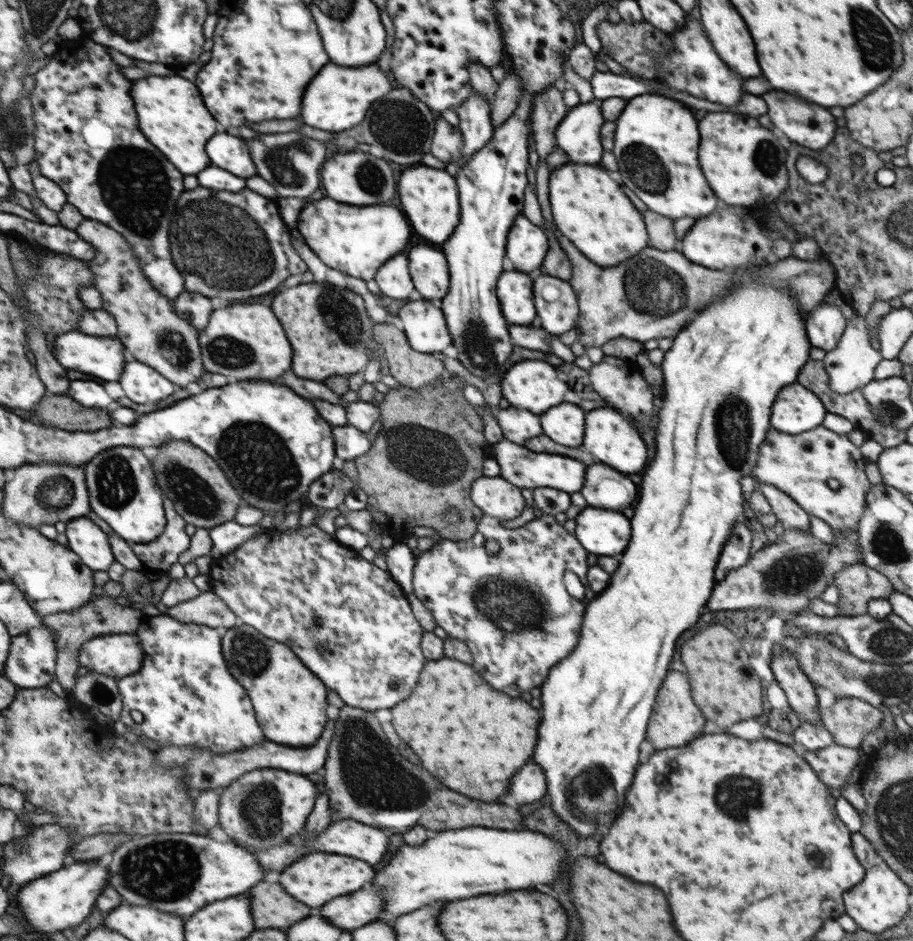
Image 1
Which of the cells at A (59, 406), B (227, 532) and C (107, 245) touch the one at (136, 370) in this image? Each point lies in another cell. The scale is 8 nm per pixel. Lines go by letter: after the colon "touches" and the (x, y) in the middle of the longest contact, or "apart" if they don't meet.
A: apart
B: apart
C: touches (155, 371)

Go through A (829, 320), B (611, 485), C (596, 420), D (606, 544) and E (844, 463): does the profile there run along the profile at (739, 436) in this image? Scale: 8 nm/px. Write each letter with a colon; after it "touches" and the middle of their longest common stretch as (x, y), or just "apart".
A: touches (806, 332)
B: touches (638, 494)
C: touches (647, 464)
D: touches (630, 538)
E: touches (758, 449)

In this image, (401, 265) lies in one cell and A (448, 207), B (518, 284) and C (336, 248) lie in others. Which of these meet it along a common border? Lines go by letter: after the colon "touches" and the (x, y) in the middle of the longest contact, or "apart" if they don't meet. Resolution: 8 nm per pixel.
A: apart
B: apart
C: touches (387, 260)

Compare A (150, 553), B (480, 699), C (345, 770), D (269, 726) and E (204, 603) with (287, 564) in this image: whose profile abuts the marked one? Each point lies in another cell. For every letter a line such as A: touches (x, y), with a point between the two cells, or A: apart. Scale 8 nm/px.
A: apart
B: touches (413, 688)
C: touches (360, 708)
D: touches (290, 648)
E: touches (226, 604)

